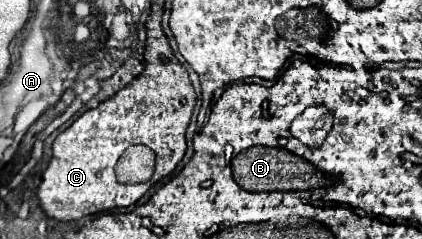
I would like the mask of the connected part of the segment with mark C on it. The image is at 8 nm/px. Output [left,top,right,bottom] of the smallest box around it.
[38,36,194,222]

